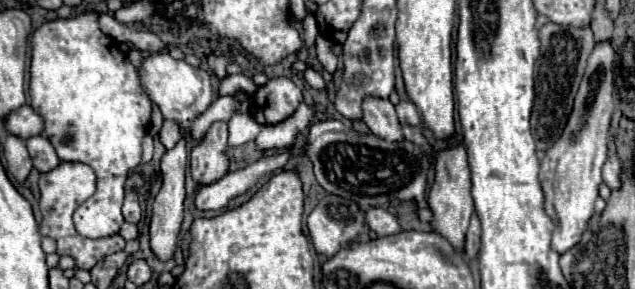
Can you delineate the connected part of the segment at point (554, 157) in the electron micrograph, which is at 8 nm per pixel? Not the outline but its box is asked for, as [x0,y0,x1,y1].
[540,40,614,254]

